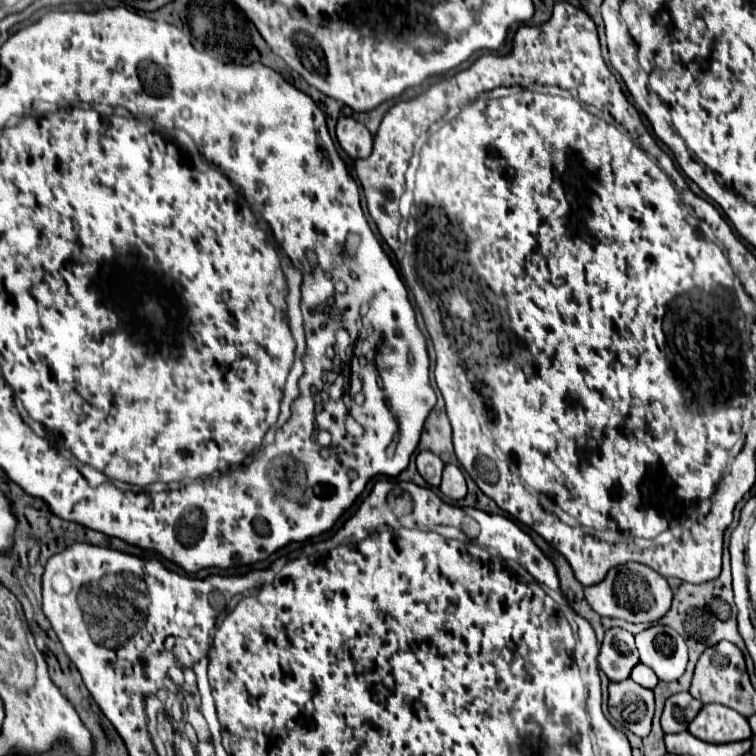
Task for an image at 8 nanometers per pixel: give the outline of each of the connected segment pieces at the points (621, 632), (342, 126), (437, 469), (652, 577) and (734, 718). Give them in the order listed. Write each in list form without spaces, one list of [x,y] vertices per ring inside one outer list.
[[[608,629],[600,647],[600,669],[610,681],[624,681],[630,677],[634,665],[638,665],[638,649],[634,645],[634,635],[626,629]]]
[[[340,117],[336,127],[336,137],[340,147],[352,157],[368,157],[372,153],[372,135],[370,131],[352,117]]]
[[[420,451],[418,457],[416,457],[416,467],[418,467],[418,473],[422,475],[422,479],[428,485],[432,485],[432,487],[440,485],[444,463],[442,463],[442,459],[438,455],[434,455],[430,451]]]
[[[624,563],[610,569],[610,573],[598,585],[584,587],[584,595],[588,605],[598,615],[624,619],[628,623],[654,623],[666,615],[672,603],[672,589],[668,581],[642,563]]]
[[[718,703],[704,705],[698,717],[688,725],[688,731],[708,743],[732,743],[752,737],[748,719]]]

